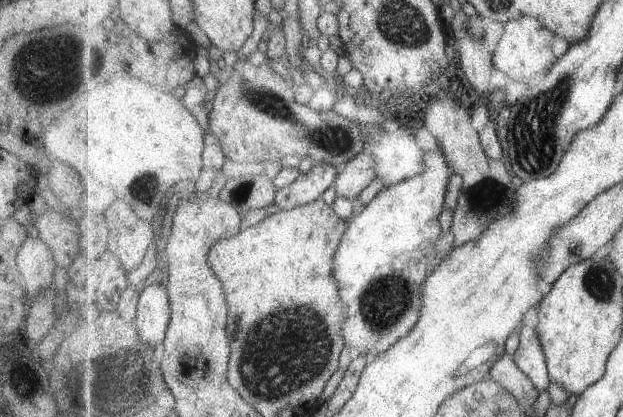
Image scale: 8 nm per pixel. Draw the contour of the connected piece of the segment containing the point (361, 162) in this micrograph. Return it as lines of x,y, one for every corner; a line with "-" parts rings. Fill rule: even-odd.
363,151
342,167
335,184
339,195
354,201
375,178
376,158

